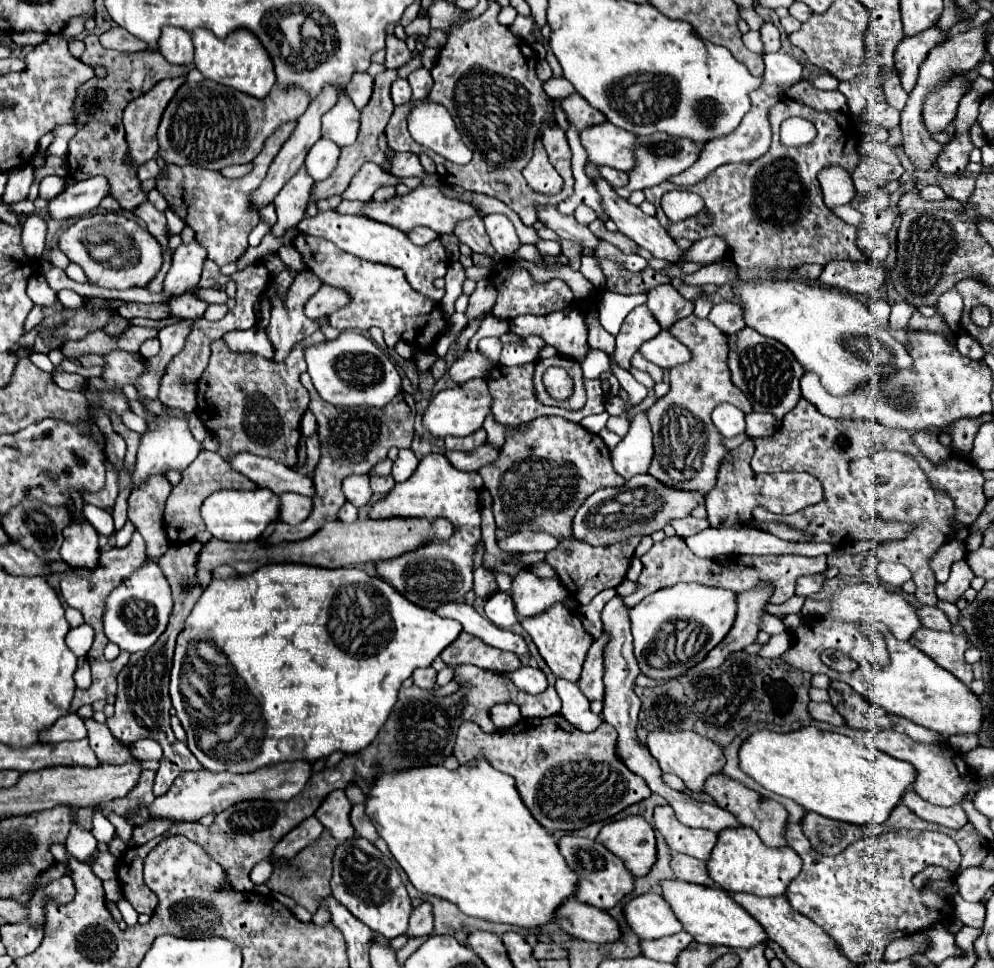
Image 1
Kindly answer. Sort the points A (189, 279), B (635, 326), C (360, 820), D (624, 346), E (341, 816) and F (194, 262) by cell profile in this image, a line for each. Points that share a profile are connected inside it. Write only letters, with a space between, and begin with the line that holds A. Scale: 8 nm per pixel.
A F
B D
C
E

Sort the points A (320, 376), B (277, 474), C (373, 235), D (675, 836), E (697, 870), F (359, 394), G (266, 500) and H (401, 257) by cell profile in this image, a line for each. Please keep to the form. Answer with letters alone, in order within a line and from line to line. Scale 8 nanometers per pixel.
A F
B
C H
D
E
G

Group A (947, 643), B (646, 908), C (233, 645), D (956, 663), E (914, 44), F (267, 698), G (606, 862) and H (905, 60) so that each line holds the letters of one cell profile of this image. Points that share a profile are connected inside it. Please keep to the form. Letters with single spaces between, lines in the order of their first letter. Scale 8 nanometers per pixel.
A D
B
C F
E H
G

